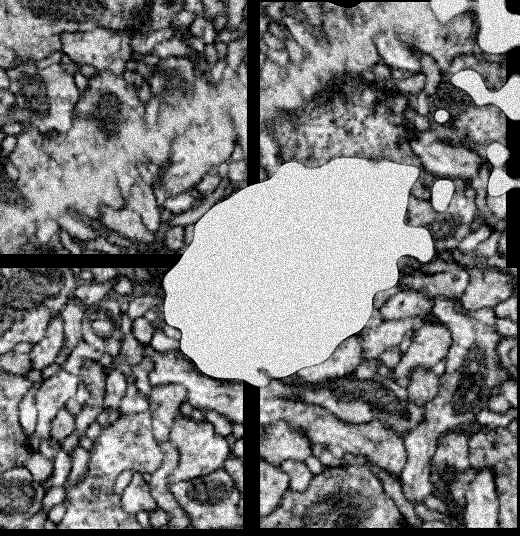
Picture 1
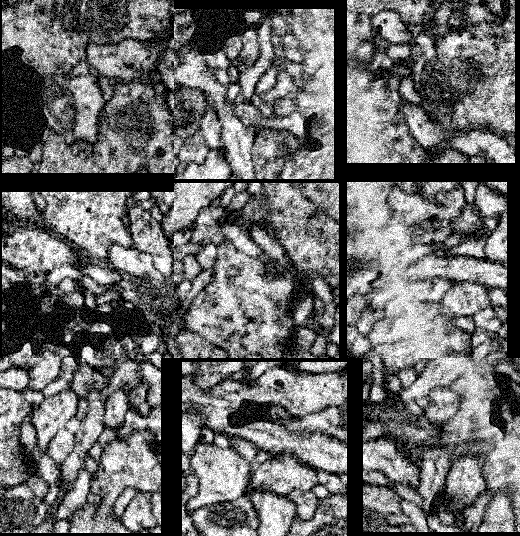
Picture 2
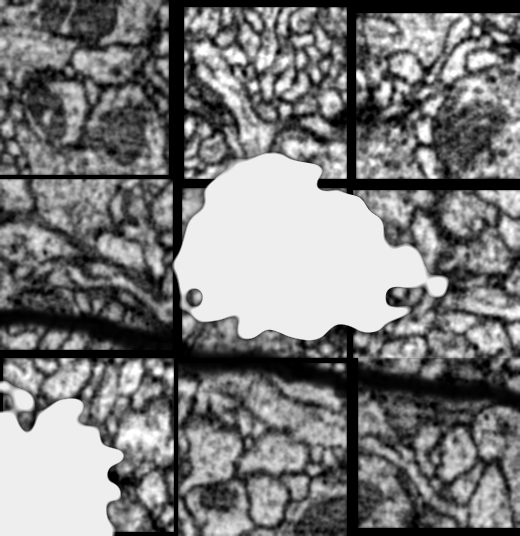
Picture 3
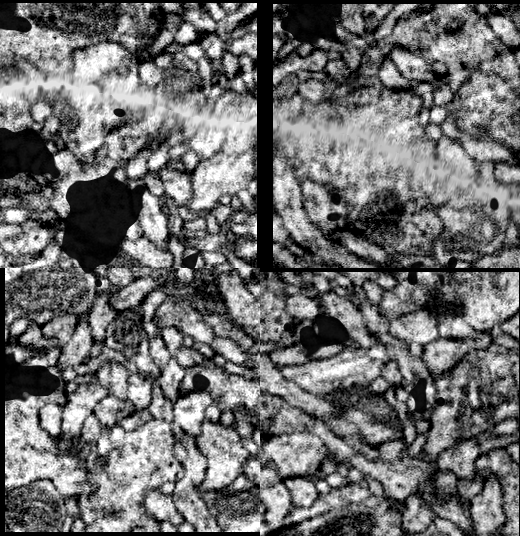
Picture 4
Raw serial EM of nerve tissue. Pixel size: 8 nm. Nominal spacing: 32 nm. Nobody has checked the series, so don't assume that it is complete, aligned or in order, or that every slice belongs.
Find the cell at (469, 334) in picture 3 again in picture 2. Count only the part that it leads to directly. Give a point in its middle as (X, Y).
(465, 299)

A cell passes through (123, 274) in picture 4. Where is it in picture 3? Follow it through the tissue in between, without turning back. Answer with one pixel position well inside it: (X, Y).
(114, 312)

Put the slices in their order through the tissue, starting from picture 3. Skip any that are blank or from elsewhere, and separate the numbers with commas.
3, 2, 1, 4

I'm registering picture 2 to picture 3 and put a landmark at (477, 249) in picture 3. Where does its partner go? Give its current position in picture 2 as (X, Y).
(456, 220)

